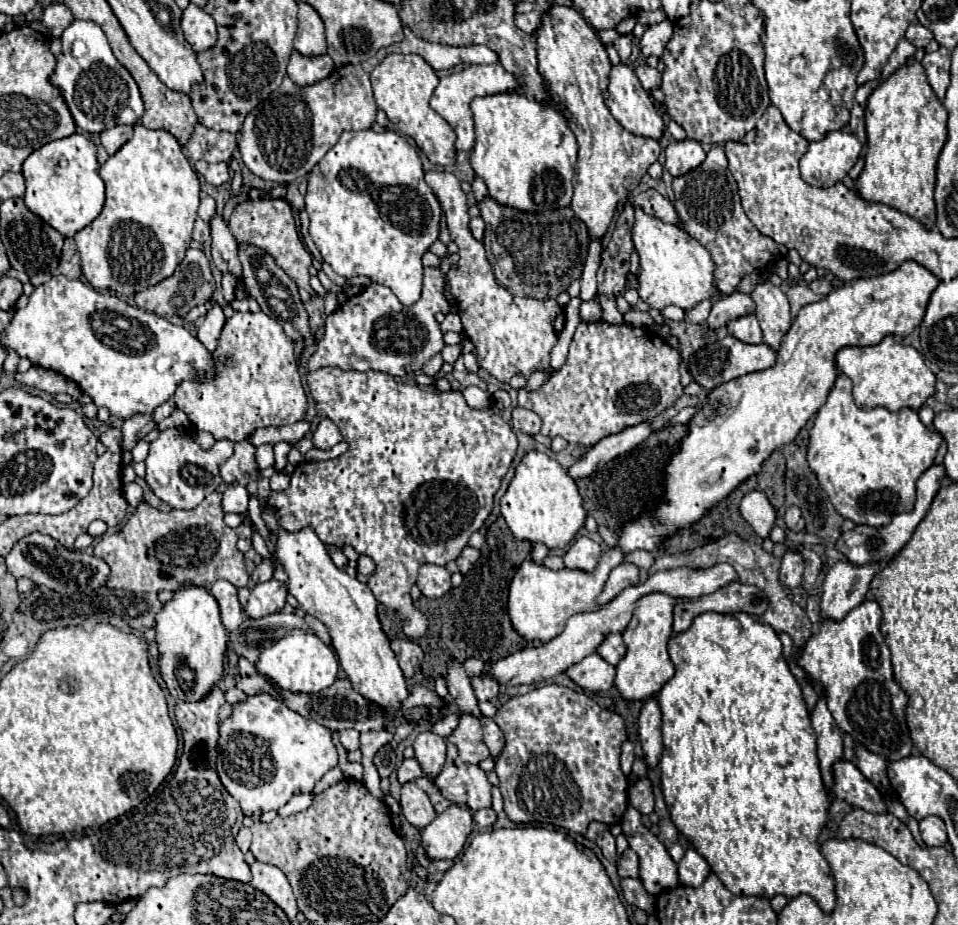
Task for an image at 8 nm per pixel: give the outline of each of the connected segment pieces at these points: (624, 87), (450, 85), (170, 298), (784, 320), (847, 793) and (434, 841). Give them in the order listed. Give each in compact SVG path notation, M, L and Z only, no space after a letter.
M615 65L611 69L611 75L609 75L609 87L605 91L605 101L607 101L607 107L611 111L611 115L625 127L629 129L629 133L633 135L641 135L641 137L649 137L649 139L655 139L659 141L663 137L663 131L665 131L665 121L661 117L661 113L657 111L653 99L649 97L649 93L641 87L635 71L629 67L629 65Z
M497 63L497 65L469 65L457 73L441 77L441 81L431 97L431 109L437 111L455 129L457 151L469 151L473 147L473 141L475 141L473 115L469 109L469 103L473 101L473 97L487 97L489 93L505 93L505 89L523 91L517 77L513 77L513 73L505 71L501 63Z
M189 249L181 265L175 269L175 273L169 279L161 281L159 285L137 293L135 303L143 311L149 311L161 317L175 317L175 315L185 315L191 307L207 303L213 291L215 291L215 279L211 275L211 263L207 255L201 249Z
M759 283L753 289L751 297L757 303L755 317L759 319L759 325L763 329L763 343L769 345L773 351L777 351L781 347L785 333L791 327L789 301L783 289L771 283Z
M839 761L833 765L835 787L833 793L837 799L851 803L853 807L865 809L869 813L887 813L885 799L873 787L871 781L865 781L865 775L849 761Z
M451 805L421 831L423 849L427 851L429 859L435 861L455 859L463 849L471 829L473 829L471 811L467 807Z

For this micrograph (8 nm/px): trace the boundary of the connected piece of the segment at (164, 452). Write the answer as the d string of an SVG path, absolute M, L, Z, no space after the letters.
M165 429L149 445L149 455L145 459L147 475L145 481L151 491L165 501L171 509L195 509L207 495L211 495L219 483L219 465L233 455L231 441L217 441L211 451L203 451L193 435L185 429Z

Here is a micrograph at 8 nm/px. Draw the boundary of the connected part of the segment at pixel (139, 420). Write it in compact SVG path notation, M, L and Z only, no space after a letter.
M137 413L137 417L131 417L129 420L125 420L121 428L121 443L123 443L123 447L131 449L135 445L135 441L137 441L137 433L149 421L153 421L153 415L147 415L147 413Z

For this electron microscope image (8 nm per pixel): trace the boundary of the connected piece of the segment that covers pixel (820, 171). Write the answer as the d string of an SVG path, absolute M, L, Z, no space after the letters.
M827 133L823 141L809 143L809 151L799 161L801 177L813 187L833 187L857 163L861 149L861 141L851 133Z

